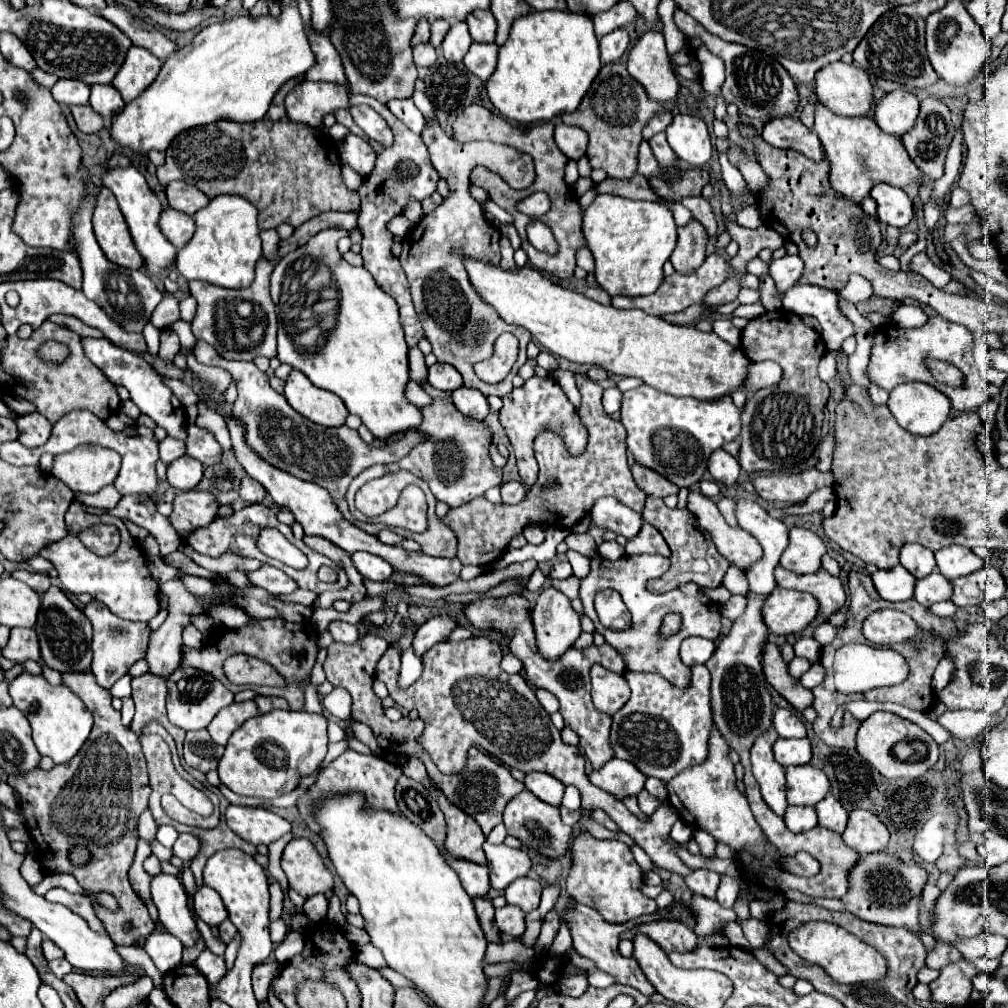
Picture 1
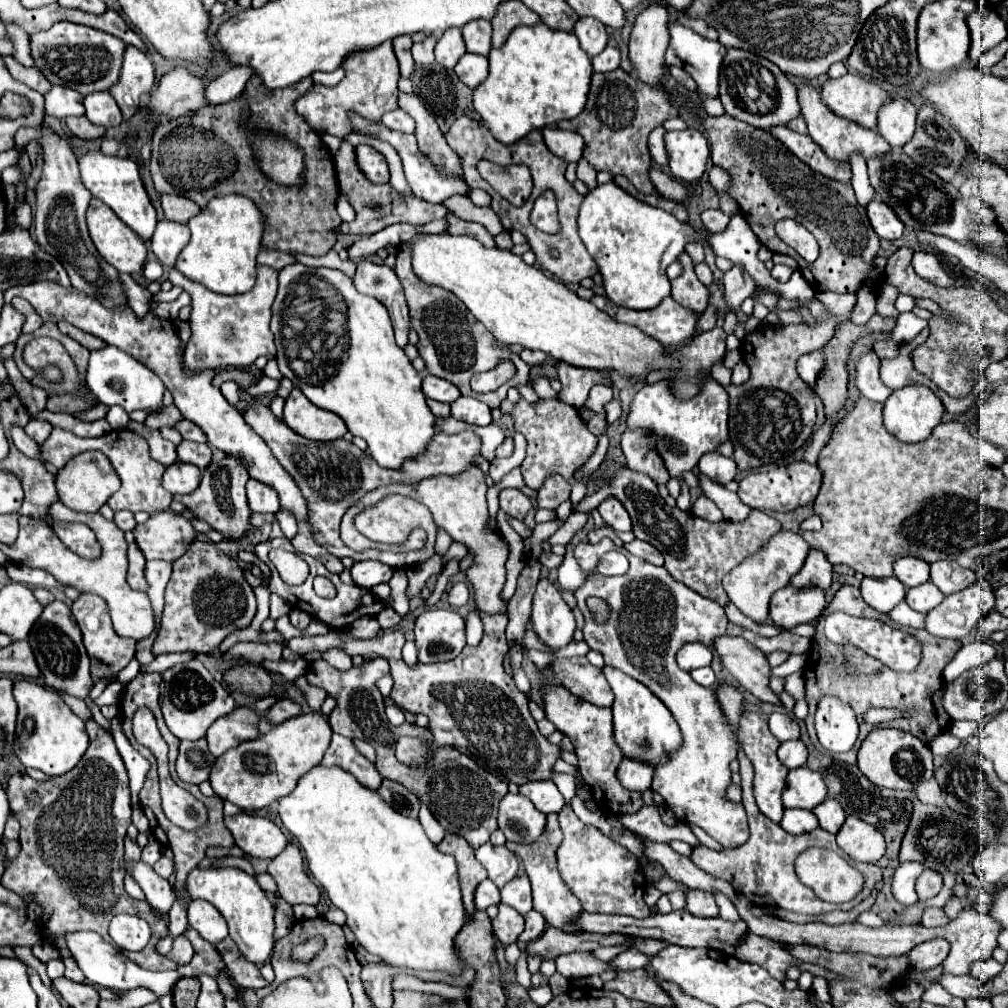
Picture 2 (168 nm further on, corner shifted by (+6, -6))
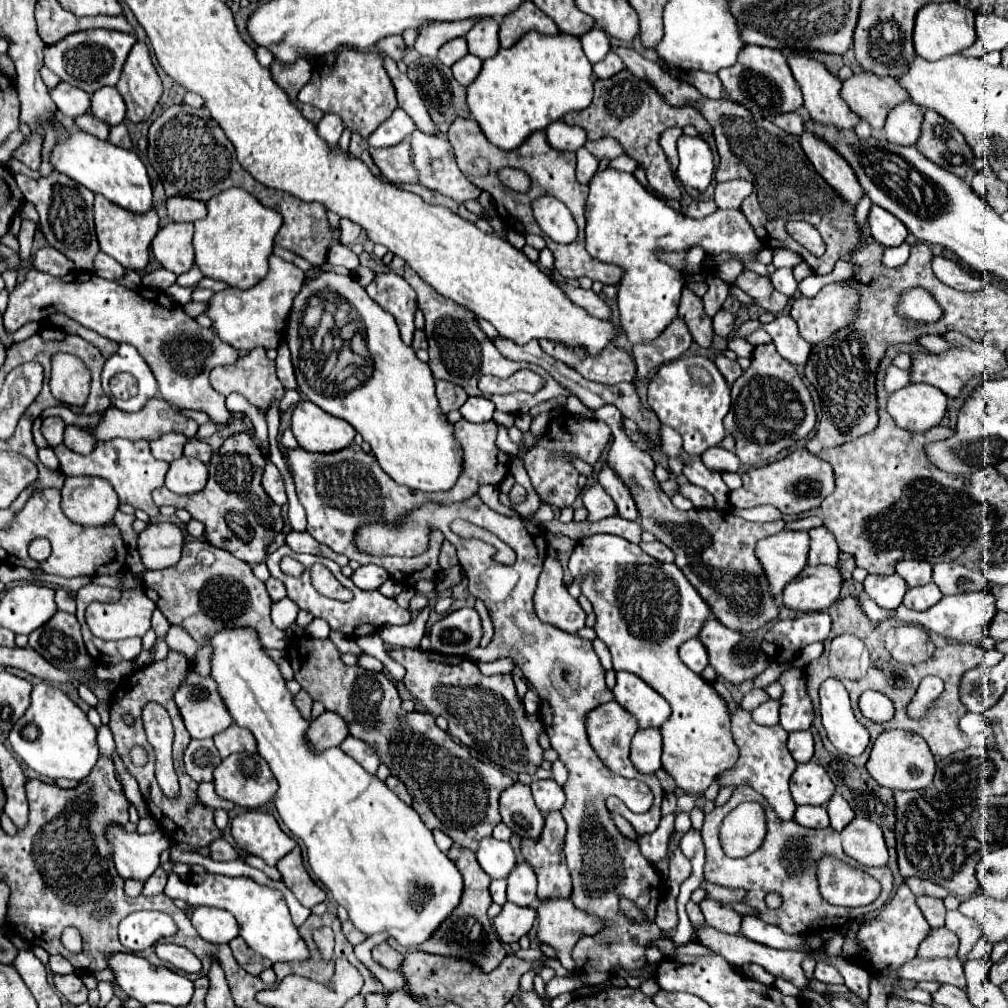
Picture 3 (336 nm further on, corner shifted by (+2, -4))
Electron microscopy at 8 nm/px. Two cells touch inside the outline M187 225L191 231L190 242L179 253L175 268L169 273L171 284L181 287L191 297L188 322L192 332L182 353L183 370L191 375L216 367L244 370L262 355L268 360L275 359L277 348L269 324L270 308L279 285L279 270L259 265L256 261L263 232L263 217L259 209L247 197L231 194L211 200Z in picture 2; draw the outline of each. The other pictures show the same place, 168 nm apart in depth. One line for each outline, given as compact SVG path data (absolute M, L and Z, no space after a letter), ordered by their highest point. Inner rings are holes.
M236 194L215 198L187 225L191 239L179 253L175 269L190 281L222 295L240 295L254 288L263 217L253 201Z
M267 265L256 266L256 284L250 291L240 295L222 295L190 281L177 269L171 269L169 280L174 286L181 287L190 295L190 339L187 341L183 356L183 370L187 374L198 374L202 370L214 370L216 367L226 369L233 367L244 370L250 367L260 356L268 360L275 359L277 348L270 329L271 306L278 289L279 270Z

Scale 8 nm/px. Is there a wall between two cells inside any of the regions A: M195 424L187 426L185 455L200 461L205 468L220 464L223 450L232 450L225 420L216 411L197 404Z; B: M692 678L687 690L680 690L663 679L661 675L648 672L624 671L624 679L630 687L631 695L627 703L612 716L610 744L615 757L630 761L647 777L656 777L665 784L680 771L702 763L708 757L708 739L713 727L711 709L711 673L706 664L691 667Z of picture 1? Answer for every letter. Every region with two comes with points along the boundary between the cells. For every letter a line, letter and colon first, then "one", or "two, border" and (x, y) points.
A: two, border (194, 424), (207, 430), (221, 446), (222, 450)
B: one

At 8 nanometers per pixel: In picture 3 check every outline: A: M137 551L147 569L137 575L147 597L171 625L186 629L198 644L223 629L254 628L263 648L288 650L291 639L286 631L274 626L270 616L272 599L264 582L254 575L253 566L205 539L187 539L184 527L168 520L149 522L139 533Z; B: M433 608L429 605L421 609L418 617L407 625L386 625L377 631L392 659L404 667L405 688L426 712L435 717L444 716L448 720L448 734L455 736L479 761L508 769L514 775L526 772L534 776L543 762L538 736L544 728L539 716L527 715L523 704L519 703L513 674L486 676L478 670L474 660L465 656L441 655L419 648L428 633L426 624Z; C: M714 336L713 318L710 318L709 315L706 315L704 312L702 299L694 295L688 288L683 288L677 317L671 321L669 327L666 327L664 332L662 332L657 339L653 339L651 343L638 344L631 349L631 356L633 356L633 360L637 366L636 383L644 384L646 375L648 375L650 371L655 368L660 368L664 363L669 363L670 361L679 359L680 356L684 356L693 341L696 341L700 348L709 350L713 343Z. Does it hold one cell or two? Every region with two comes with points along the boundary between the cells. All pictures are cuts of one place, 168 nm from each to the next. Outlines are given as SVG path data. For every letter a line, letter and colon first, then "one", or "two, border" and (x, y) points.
A: two, border (186, 538), (181, 546), (180, 556), (175, 563), (164, 568), (147, 570)
B: two, border (388, 648), (397, 646), (418, 648)
C: two, border (677, 317), (687, 326), (693, 340)

